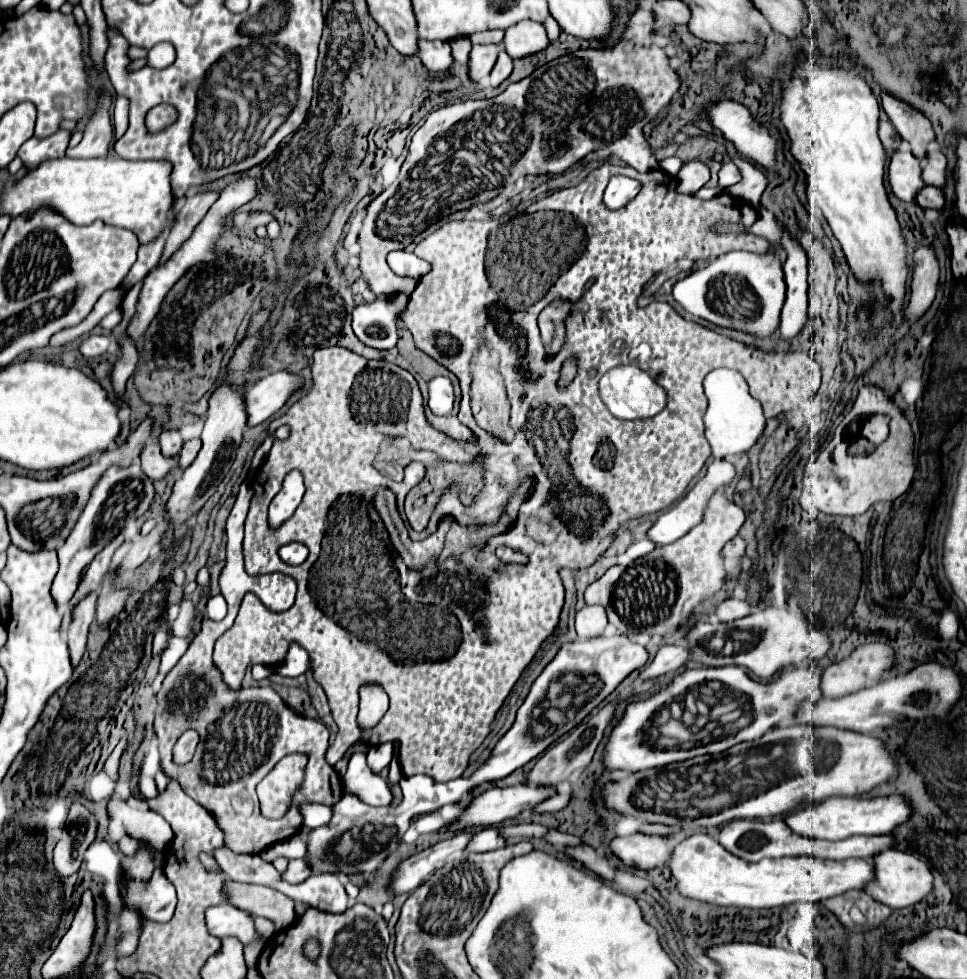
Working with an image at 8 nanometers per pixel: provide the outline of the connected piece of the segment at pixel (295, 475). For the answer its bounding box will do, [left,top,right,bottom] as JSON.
[269,470,305,528]

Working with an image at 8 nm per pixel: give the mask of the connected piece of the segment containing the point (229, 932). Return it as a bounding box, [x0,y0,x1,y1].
[205,904,265,946]

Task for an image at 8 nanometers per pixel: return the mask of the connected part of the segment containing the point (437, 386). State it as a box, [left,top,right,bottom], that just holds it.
[429,378,455,416]

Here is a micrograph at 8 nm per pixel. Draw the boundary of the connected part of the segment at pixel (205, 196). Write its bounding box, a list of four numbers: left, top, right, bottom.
[161,190,219,262]

